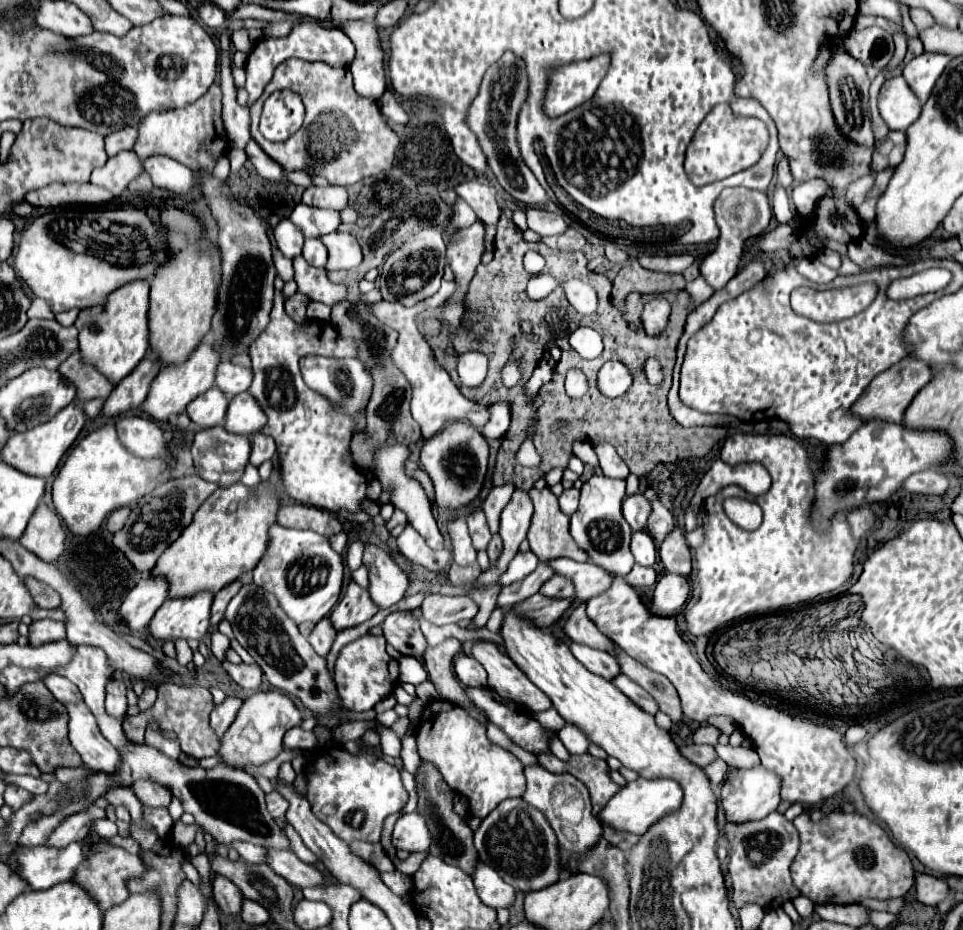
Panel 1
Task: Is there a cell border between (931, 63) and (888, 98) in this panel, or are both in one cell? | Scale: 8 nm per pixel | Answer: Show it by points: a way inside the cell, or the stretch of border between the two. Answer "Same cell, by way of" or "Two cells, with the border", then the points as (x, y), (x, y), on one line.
Two cells, with the border (901, 75), (904, 77), (904, 80), (908, 83), (908, 86), (917, 94), (920, 104), (923, 105)

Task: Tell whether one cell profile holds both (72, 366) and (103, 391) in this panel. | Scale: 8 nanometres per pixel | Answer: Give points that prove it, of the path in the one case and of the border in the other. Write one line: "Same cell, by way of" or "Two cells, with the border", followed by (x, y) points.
Same cell, by way of (89, 382)

